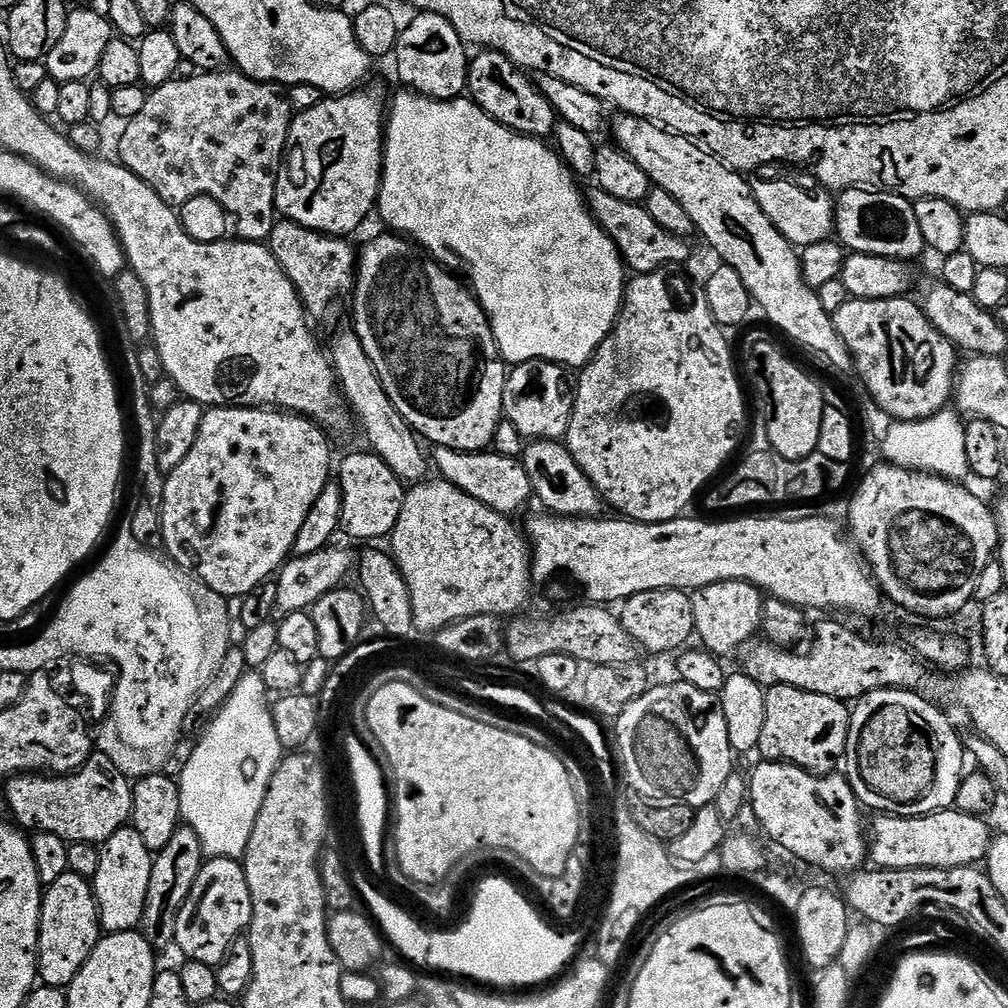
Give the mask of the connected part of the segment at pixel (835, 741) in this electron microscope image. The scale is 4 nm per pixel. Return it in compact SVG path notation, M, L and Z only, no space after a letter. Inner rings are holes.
M779 684L764 693L766 722L762 722L759 755L768 762L783 762L813 772L816 776L831 776L848 755L848 731L852 712L842 700L822 694L798 690ZM832 744L832 752L824 752Z

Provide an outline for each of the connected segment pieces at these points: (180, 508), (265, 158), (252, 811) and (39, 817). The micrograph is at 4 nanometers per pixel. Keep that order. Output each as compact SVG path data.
M209 407L202 418L202 426L198 430L198 438L194 441L194 450L186 454L182 466L178 466L173 472L167 473L162 484L164 501L159 501L159 514L161 520L161 532L164 539L163 551L170 557L171 563L176 567L191 572L197 580L206 586L215 588L221 596L248 596L250 590L254 590L260 584L271 581L279 573L286 561L293 555L295 539L298 536L310 508L317 502L323 488L329 484L334 472L334 460L332 464L332 448L328 445L329 433L315 420L306 416L298 416L295 412L286 412L275 408L214 408Z
M239 70L201 71L199 74L192 75L194 76L188 76L185 80L173 78L170 82L166 82L148 92L146 106L142 106L141 112L123 125L124 133L120 136L119 163L130 169L138 178L142 178L142 182L146 182L146 186L150 186L154 190L154 194L158 194L158 198L162 198L162 202L179 206L195 196L209 196L214 198L214 202L218 202L228 211L229 217L234 221L235 235L239 239L248 240L251 244L267 241L268 235L274 230L278 219L276 185L282 172L282 161L286 156L288 131L291 130L294 119L294 111L289 104L289 93L279 84L274 84L267 80L252 80Z
M234 689L226 708L233 712L233 716L216 714L211 717L211 726L204 728L197 739L194 754L178 779L181 792L180 815L183 823L192 828L201 840L205 857L240 860L250 842L250 834L254 834L254 822L258 818L258 810L262 810L270 778L280 765L282 745L275 729L268 692L260 696L260 692L237 692Z
M93 751L92 757L76 772L67 774L17 774L7 781L8 812L21 829L49 832L69 844L86 842L103 846L112 834L133 819L133 781L118 770L106 754Z

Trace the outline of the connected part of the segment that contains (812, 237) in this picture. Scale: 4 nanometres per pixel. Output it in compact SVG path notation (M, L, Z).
M764 174L753 175L750 180L754 198L758 206L762 206L766 218L770 218L770 222L774 222L777 230L791 244L796 245L797 249L802 250L814 242L822 242L833 235L836 227L836 205L833 193L829 189L817 186L811 179L779 180L776 176L760 175Z

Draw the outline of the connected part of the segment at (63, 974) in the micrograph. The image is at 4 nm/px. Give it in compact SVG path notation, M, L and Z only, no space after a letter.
M73 872L62 874L58 882L47 885L40 901L39 979L49 988L67 989L82 966L86 966L101 935L100 912L93 885Z

